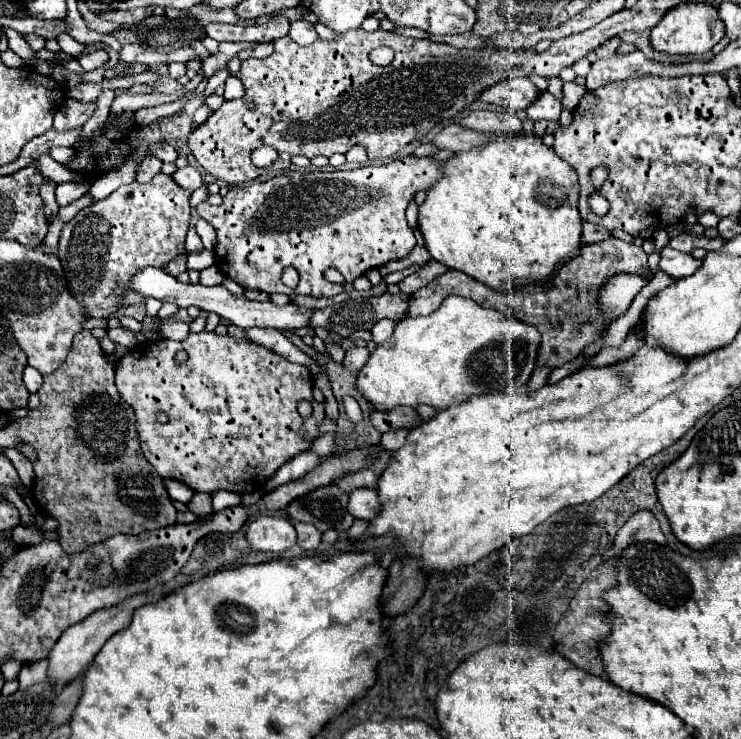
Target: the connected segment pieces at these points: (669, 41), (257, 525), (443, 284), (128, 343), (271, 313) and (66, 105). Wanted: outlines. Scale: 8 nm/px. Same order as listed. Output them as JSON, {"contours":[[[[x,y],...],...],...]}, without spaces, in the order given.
{"contours":[[[[681,4],[669,10],[663,20],[651,30],[651,48],[661,54],[707,54],[725,36],[723,22],[717,10],[707,4]]],[[[257,516],[247,530],[247,542],[259,552],[285,552],[295,546],[297,532],[287,518]]],[[[447,270],[443,276],[435,278],[431,284],[427,284],[427,288],[421,288],[419,292],[411,294],[407,316],[415,318],[415,316],[431,314],[451,294],[471,298],[485,308],[497,308],[497,300],[499,300],[499,296],[503,296],[497,290],[491,290],[489,286],[473,280],[471,276],[467,276],[463,272]]],[[[109,328],[109,330],[107,330],[107,336],[109,336],[115,344],[121,344],[121,346],[125,346],[125,348],[133,349],[137,346],[135,333],[127,330],[127,328],[113,328],[113,330]]],[[[145,268],[141,272],[137,272],[131,278],[131,290],[133,292],[141,292],[145,296],[157,298],[161,302],[171,302],[177,304],[179,308],[189,308],[189,306],[197,306],[205,312],[215,312],[221,318],[231,320],[235,326],[239,328],[253,328],[253,326],[261,326],[261,328],[277,328],[277,330],[295,330],[295,328],[305,328],[307,320],[311,318],[311,308],[303,308],[303,306],[295,306],[293,302],[285,304],[285,306],[277,306],[273,302],[251,302],[245,296],[235,296],[231,294],[227,288],[223,286],[201,286],[201,284],[183,284],[177,278],[173,278],[171,274],[167,274],[161,268]]],[[[67,98],[67,102],[63,102],[63,106],[55,114],[53,130],[57,132],[79,130],[87,122],[87,118],[93,114],[93,110],[95,110],[95,104],[85,104],[85,102]]]]}

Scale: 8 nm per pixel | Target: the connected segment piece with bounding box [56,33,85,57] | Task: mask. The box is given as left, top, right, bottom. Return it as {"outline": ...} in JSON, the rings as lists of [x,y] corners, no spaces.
{"outline":[[[61,33],[58,35],[56,40],[60,46],[60,49],[73,57],[79,56],[85,49],[85,45],[77,42],[67,33]]]}

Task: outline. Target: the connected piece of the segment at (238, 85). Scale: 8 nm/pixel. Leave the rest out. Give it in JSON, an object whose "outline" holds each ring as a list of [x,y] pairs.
{"outline":[[[229,76],[225,82],[225,100],[235,100],[235,98],[243,98],[245,96],[245,86],[237,76]]]}

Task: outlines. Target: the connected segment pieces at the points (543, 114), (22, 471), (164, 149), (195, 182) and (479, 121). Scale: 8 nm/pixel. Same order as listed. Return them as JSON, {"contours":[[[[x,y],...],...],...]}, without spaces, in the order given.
{"contours":[[[[543,90],[543,98],[539,98],[537,104],[533,102],[525,112],[531,120],[559,120],[563,106],[551,92]]],[[[16,448],[4,449],[1,453],[12,462],[23,485],[26,487],[32,486],[35,480],[35,474],[31,462]]],[[[155,142],[155,144],[151,144],[151,146],[147,148],[147,152],[153,154],[153,156],[157,156],[157,158],[163,160],[163,162],[175,162],[175,160],[177,160],[175,148],[169,146],[169,144],[165,144],[165,142]]],[[[185,166],[185,168],[177,170],[177,172],[173,174],[173,180],[175,180],[183,190],[189,190],[189,192],[197,190],[197,188],[203,184],[203,178],[201,178],[199,170],[193,168],[193,166]]],[[[477,110],[467,118],[459,120],[459,124],[479,132],[519,132],[521,130],[521,120],[513,112],[493,112],[493,110]]]]}

